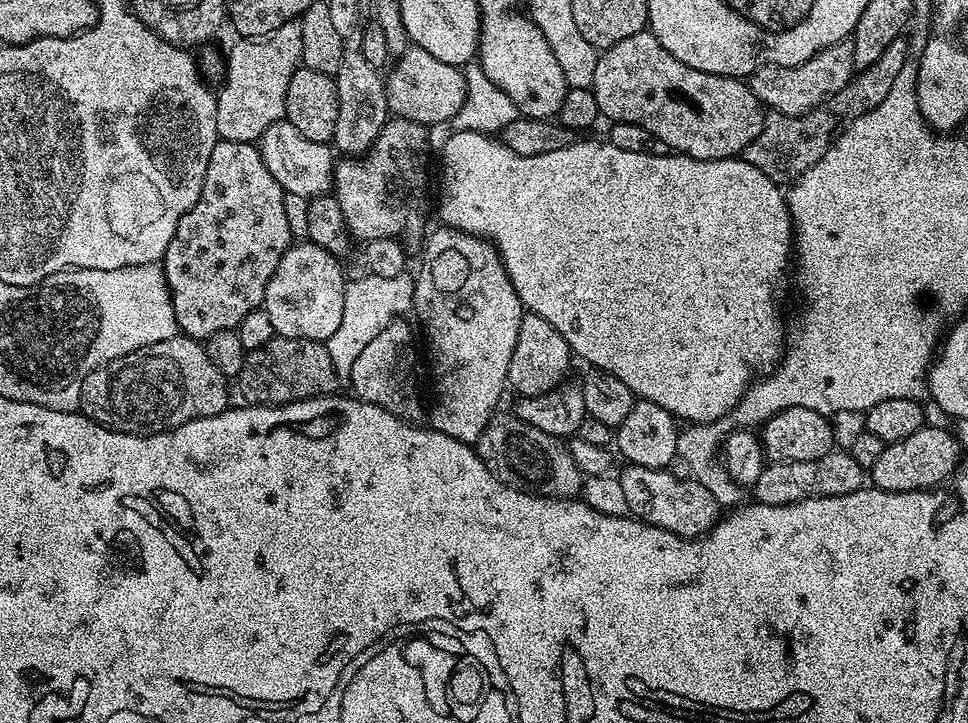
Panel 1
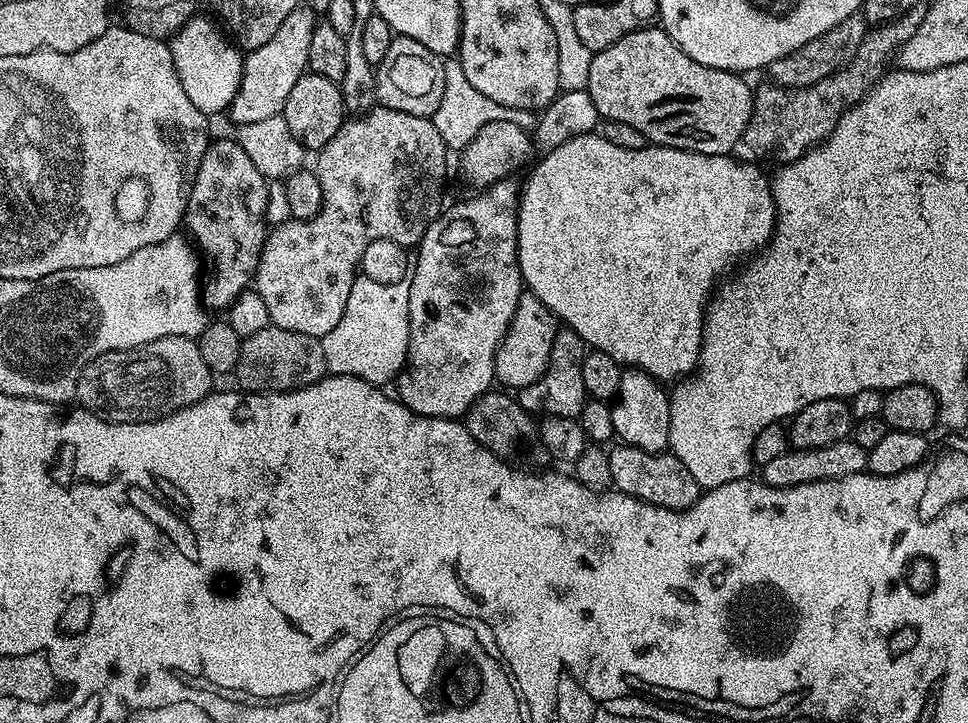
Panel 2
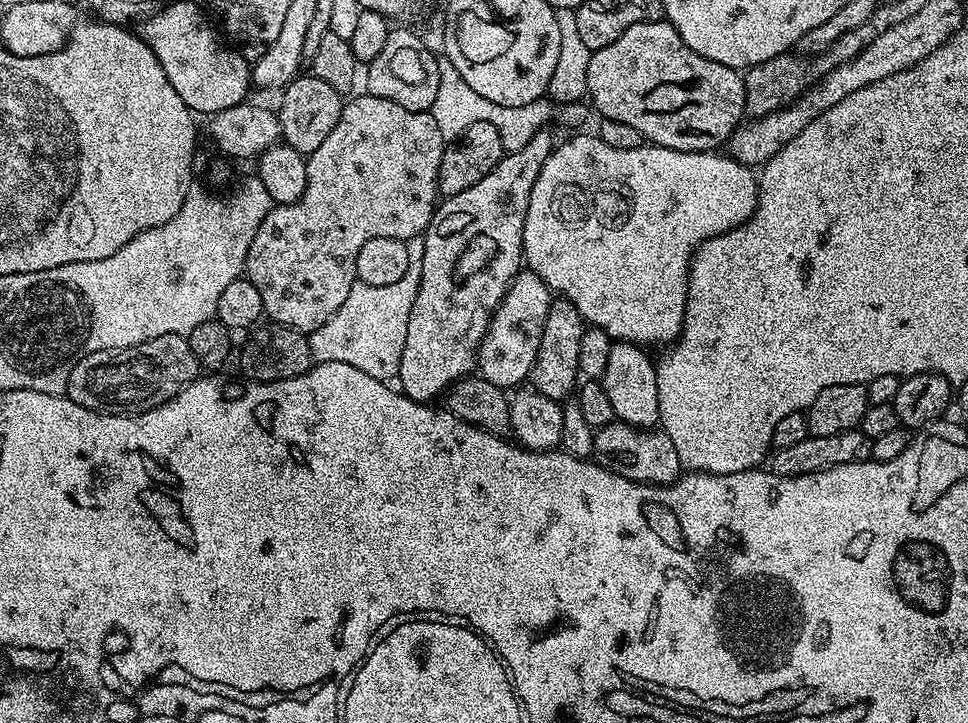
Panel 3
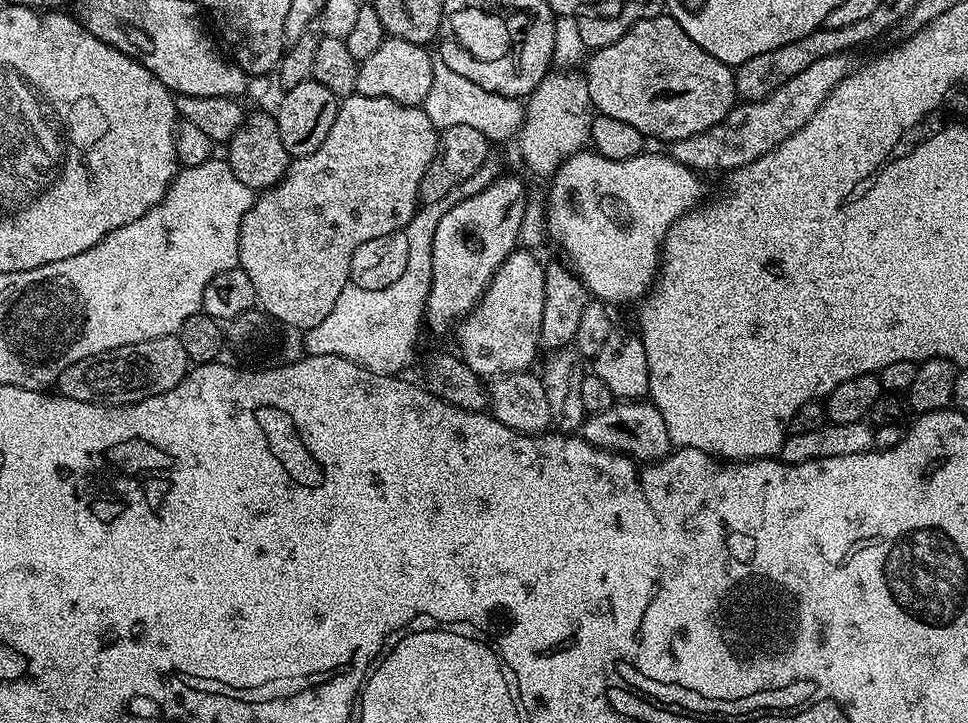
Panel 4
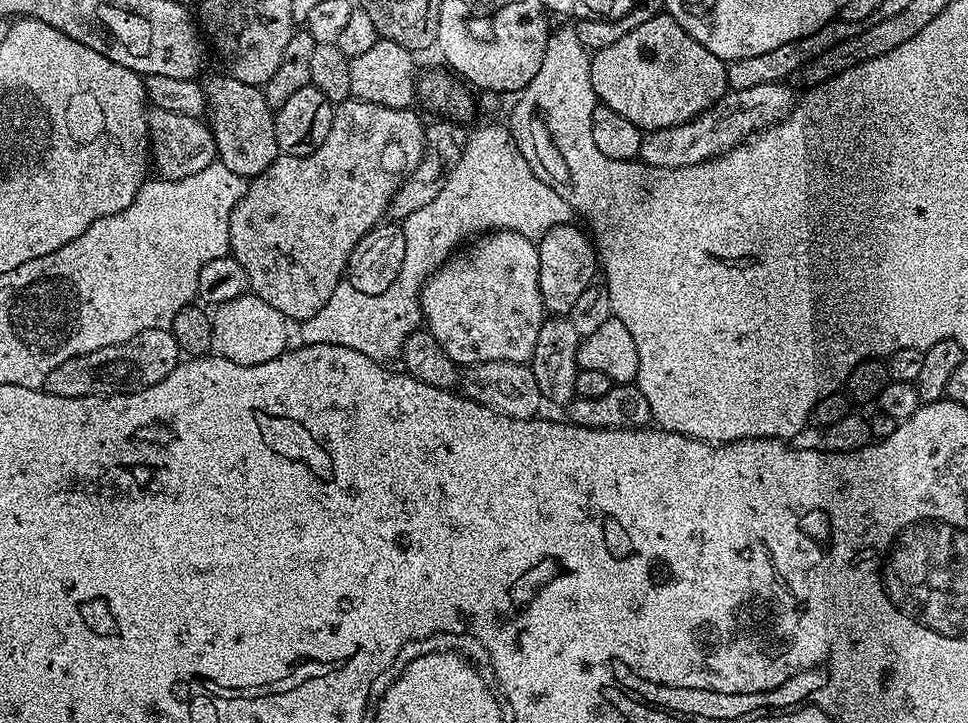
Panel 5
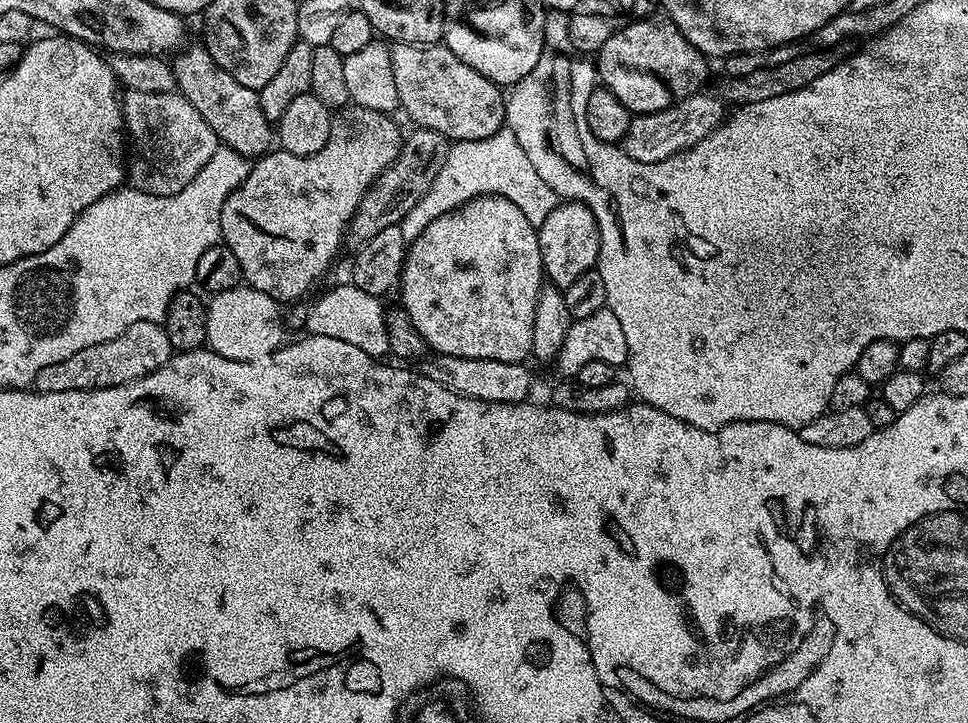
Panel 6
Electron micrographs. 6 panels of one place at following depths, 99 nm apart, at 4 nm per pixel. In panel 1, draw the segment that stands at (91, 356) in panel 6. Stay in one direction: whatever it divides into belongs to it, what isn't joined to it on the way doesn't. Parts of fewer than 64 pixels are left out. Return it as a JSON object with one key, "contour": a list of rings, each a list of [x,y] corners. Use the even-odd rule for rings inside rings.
{"contour":[[[177,334],[169,338],[169,340],[163,340],[162,342],[154,342],[150,346],[140,349],[138,354],[130,356],[123,356],[122,358],[114,358],[110,363],[103,364],[101,368],[96,369],[95,372],[90,373],[84,380],[84,389],[82,392],[82,400],[85,405],[89,404],[90,415],[97,424],[104,425],[105,428],[115,428],[118,432],[134,432],[137,434],[151,434],[154,432],[171,432],[172,429],[182,426],[186,422],[191,420],[197,420],[198,418],[206,418],[207,416],[213,416],[214,414],[222,414],[230,406],[230,400],[228,400],[228,384],[230,384],[229,377],[221,374],[218,370],[218,366],[214,366],[214,362],[210,362],[210,358],[206,354],[203,343],[199,340],[194,340],[190,336],[183,334]]]}

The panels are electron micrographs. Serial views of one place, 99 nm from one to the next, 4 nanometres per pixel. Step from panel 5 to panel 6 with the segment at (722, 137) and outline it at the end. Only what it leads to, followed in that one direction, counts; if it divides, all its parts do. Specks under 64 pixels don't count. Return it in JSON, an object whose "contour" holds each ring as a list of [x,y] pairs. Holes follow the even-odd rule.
{"contour":[[[701,90],[666,110],[633,115],[630,130],[626,130],[622,141],[625,154],[637,162],[662,162],[662,158],[670,158],[676,152],[685,152],[702,142],[702,138],[710,135],[726,119],[725,101],[719,95],[707,96],[706,93]]]}

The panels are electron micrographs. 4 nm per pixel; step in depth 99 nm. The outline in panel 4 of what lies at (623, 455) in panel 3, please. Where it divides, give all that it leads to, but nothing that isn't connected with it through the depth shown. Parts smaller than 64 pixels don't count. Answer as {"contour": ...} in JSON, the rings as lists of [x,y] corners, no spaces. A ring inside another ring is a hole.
{"contour":[[[644,398],[620,400],[606,410],[585,415],[579,435],[595,448],[631,456],[637,462],[660,460],[673,447],[670,434],[666,434],[666,422],[662,414],[658,414],[656,407]]]}

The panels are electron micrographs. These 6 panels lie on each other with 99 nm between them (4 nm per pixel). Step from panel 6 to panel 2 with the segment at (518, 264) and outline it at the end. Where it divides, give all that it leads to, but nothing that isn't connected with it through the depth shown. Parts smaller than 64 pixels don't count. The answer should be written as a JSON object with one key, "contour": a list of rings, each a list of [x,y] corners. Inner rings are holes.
{"contour":[[[521,295],[514,318],[508,327],[508,333],[496,351],[494,362],[496,380],[504,383],[505,385],[501,385],[508,390],[519,390],[538,382],[538,378],[542,378],[548,365],[550,350],[557,331],[558,324],[552,311],[537,296]]]}

